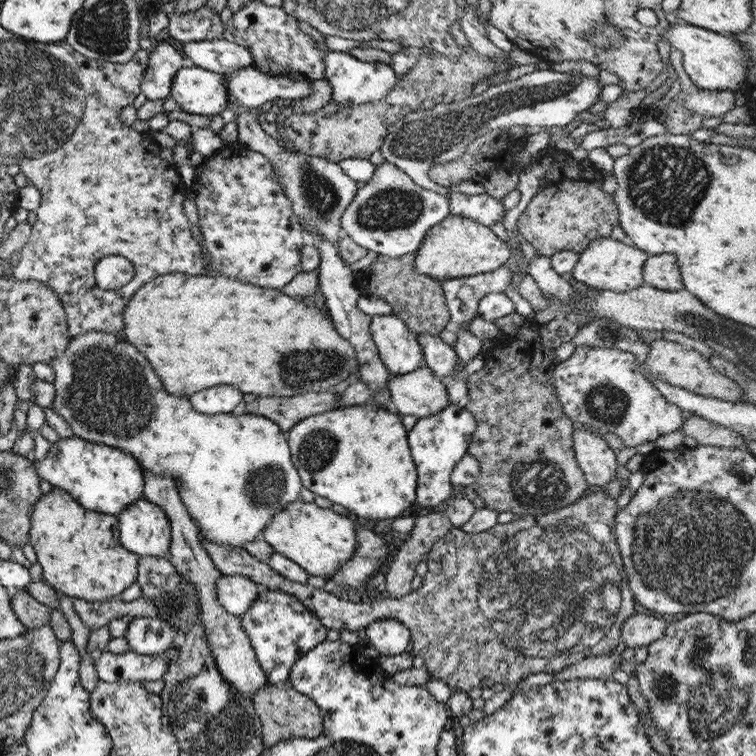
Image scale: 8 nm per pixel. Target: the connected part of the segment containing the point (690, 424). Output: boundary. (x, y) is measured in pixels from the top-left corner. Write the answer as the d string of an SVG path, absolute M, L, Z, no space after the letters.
M695 414L686 418L680 428L684 435L693 438L697 445L744 448L745 438L739 433Z

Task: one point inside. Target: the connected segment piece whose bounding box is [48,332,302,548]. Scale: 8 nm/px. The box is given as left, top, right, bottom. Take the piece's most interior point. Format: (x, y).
(233, 473)

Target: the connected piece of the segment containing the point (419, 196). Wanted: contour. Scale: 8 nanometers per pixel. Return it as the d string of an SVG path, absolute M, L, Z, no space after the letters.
M383 161L373 175L357 189L353 200L341 214L341 235L368 251L389 258L415 256L425 234L449 216L449 199L439 189L423 189L390 162Z

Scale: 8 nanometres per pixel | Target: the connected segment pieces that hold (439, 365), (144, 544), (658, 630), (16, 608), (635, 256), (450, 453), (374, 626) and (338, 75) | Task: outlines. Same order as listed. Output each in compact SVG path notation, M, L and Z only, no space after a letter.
M415 334L415 340L421 345L423 366L429 368L435 378L443 379L455 370L457 355L452 346L433 334Z
M141 494L117 516L121 547L141 556L168 557L170 525L161 507Z
M633 613L620 626L620 642L625 647L637 648L647 646L650 642L661 638L669 622L659 616Z
M25 591L13 594L9 600L9 605L11 605L11 611L15 613L15 617L27 629L35 629L48 624L49 608L37 602Z
M611 236L589 241L584 251L578 253L578 259L571 270L571 276L578 285L593 289L623 292L638 287L643 283L642 266L648 254L635 248L624 240Z
M456 403L445 405L441 411L427 417L418 418L412 428L407 431L407 446L411 460L417 472L417 488L415 488L415 505L419 508L435 508L451 496L451 470L467 453L469 441L475 431L473 415L463 407L459 409Z
M375 620L364 628L365 638L380 656L408 652L410 632L397 620Z
M330 52L324 56L324 80L331 87L331 99L346 106L358 106L365 102L374 102L387 96L393 87L395 75L387 64L365 63L352 58L348 53Z

